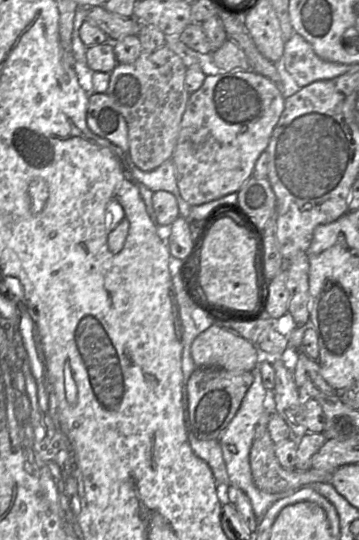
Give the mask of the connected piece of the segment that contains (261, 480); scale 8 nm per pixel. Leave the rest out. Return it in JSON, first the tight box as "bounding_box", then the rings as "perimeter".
{"bounding_box":[249,433,333,493],"perimeter":[[[269,433],[259,440],[254,440],[249,453],[251,474],[255,486],[266,493],[295,492],[317,482],[329,482],[333,471],[287,470],[275,456],[275,444]]]}

